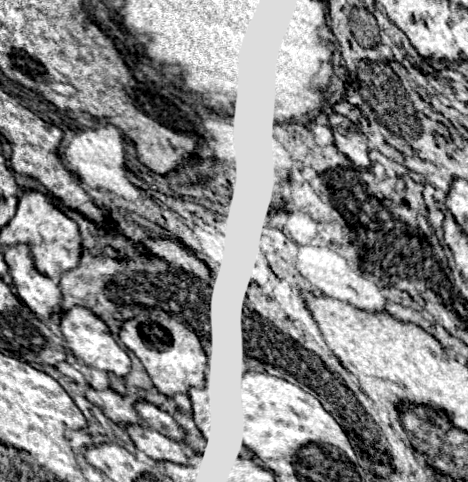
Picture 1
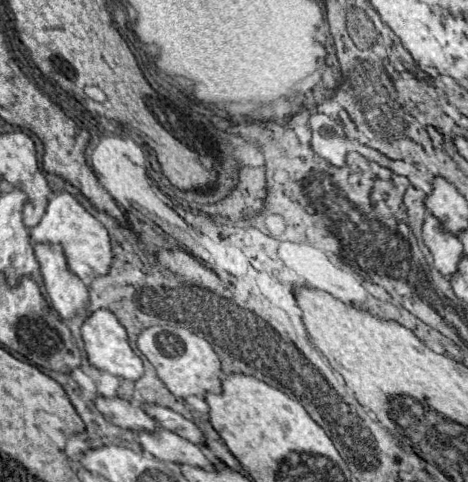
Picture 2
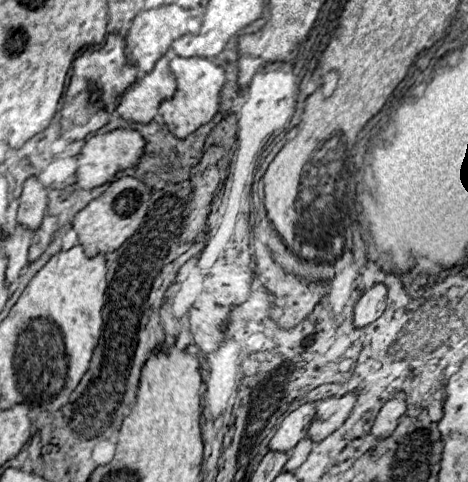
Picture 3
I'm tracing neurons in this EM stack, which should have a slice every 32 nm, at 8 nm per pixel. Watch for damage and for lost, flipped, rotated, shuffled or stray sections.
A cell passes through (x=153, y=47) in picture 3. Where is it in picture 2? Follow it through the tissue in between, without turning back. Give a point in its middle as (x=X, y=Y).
(x=6, y=241)

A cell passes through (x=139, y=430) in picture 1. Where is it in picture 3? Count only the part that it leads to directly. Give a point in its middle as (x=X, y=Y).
(x=16, y=248)

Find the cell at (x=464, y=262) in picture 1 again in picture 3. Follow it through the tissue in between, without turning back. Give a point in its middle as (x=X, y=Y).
(x=291, y=429)

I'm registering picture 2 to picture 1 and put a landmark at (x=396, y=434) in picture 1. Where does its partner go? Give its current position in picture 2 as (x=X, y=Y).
(x=380, y=425)

